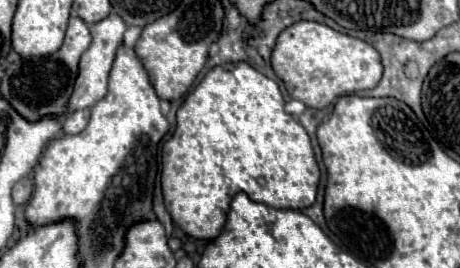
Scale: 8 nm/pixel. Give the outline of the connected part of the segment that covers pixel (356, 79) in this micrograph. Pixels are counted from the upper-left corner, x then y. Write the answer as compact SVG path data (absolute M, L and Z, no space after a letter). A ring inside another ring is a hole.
M299 21L299 23L287 27L277 39L277 45L275 45L273 55L271 55L271 65L273 65L275 75L285 83L287 93L293 99L303 101L307 107L313 107L313 109L329 107L343 93L373 89L383 77L381 55L373 45L369 45L363 39L339 33L339 31L331 29L329 25L323 25L323 23L317 23L317 21Z

